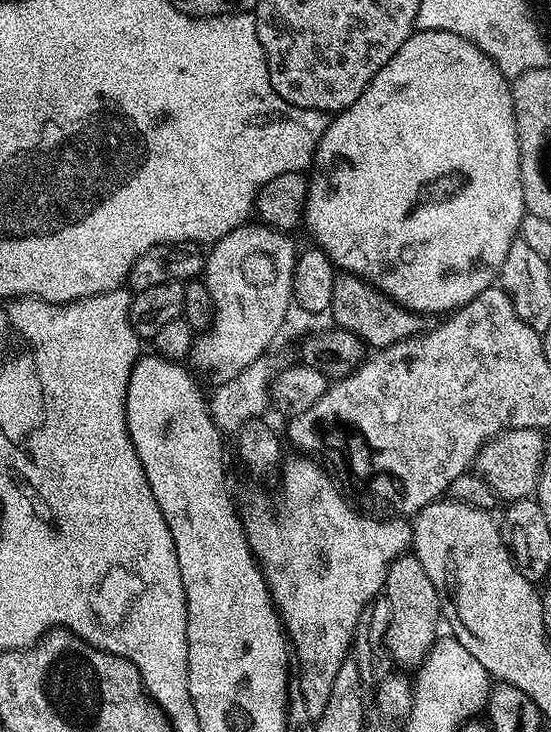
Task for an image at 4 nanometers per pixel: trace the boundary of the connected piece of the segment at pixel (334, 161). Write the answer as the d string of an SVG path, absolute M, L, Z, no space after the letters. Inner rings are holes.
M416 30L413 31L410 38L406 38L406 42L402 42L398 54L394 54L394 58L390 58L390 62L386 62L386 66L382 66L382 70L378 70L378 74L374 74L370 86L366 86L366 90L362 90L362 94L352 105L349 108L343 108L342 111L335 113L328 120L328 129L326 130L326 134L322 134L322 138L318 142L316 158L308 176L308 201L304 207L302 224L305 229L308 227L309 234L316 239L313 240L315 247L325 252L340 272L352 272L355 276L361 276L369 284L373 284L379 292L385 292L391 300L396 301L403 308L409 308L409 310L417 314L429 314L428 312L444 312L443 314L448 314L460 308L462 305L470 303L474 298L478 298L478 294L482 294L482 290L491 288L497 283L502 262L506 262L506 250L510 250L512 241L517 239L520 223L525 215L524 187L522 186L522 178L520 177L520 143L518 142L518 134L516 133L516 115L514 114L512 85L509 77L502 75L496 63L482 49L471 44L466 38L462 38L458 34L443 32L442 30Z

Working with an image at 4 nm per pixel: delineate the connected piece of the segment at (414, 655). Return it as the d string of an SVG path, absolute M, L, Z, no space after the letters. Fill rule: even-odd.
M405 554L390 566L388 577L384 583L383 595L390 601L390 630L388 631L388 652L397 665L404 668L419 669L428 656L428 651L438 639L442 628L442 609L440 595L426 575L422 562L414 554Z

